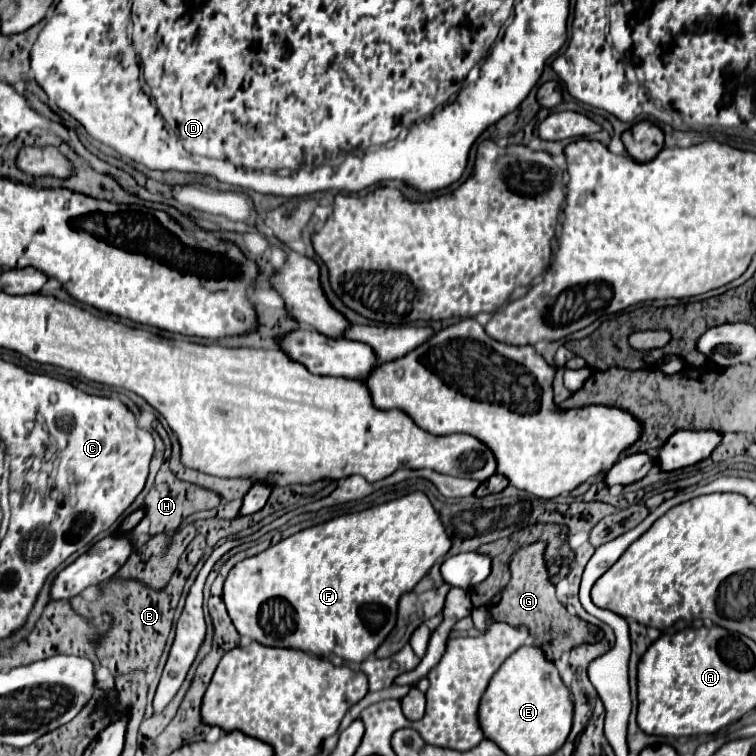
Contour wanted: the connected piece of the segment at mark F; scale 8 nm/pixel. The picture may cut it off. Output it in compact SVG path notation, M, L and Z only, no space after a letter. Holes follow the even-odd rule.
M420 491L360 513L336 517L312 529L304 529L270 549L232 567L224 583L224 603L240 635L268 647L292 647L316 657L330 653L346 661L364 661L388 637L396 625L398 599L430 571L436 559L450 549L450 539L428 497ZM282 583L286 587L276 585Z

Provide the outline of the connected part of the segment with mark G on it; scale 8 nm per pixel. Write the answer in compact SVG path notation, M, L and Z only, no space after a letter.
M536 541L532 545L524 545L520 547L512 559L510 559L510 581L504 587L504 591L492 599L492 603L488 605L488 613L490 613L490 623L502 621L508 623L512 627L526 627L534 637L534 645L542 649L544 657L548 657L548 661L558 661L566 651L582 645L582 643L598 643L604 633L582 621L580 617L570 615L562 603L556 599L556 589L548 579L548 571L546 571L546 563L544 563L544 549L546 543L544 541Z

